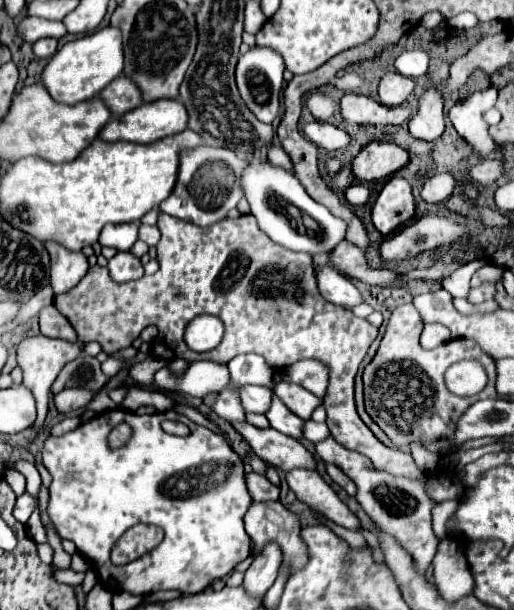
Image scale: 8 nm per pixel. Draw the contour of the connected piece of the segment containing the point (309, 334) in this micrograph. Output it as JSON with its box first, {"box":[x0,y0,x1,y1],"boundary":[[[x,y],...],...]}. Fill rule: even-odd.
{"box":[55,212,465,502],"boundary":[[[161,212],[157,226],[161,230],[161,240],[157,244],[157,260],[161,268],[153,276],[145,274],[139,280],[119,284],[111,280],[107,268],[93,266],[89,268],[87,276],[79,282],[79,286],[75,286],[75,290],[55,298],[55,308],[73,324],[81,342],[89,342],[89,340],[99,342],[107,354],[113,354],[121,348],[127,348],[141,334],[145,326],[155,324],[159,328],[159,334],[151,342],[151,356],[161,358],[161,360],[169,360],[175,356],[175,358],[187,358],[187,360],[211,360],[211,362],[219,362],[225,366],[237,354],[255,352],[255,354],[261,354],[265,362],[275,370],[285,370],[291,364],[299,360],[307,360],[307,358],[319,360],[329,368],[329,386],[323,398],[323,406],[325,406],[326,424],[331,430],[331,436],[347,450],[365,454],[377,470],[383,470],[395,476],[427,480],[429,494],[433,500],[437,502],[459,500],[465,486],[461,484],[457,476],[427,476],[425,472],[417,468],[409,452],[393,450],[381,444],[359,418],[357,408],[355,408],[355,398],[353,398],[353,384],[355,384],[355,374],[357,374],[361,360],[365,358],[371,342],[377,338],[377,328],[373,328],[365,319],[357,318],[351,310],[329,304],[319,294],[311,254],[293,252],[289,248],[275,244],[271,238],[267,238],[267,234],[259,230],[253,214],[245,214],[235,220],[225,218],[221,222],[215,222],[213,226],[201,228],[201,226],[183,222],[179,218],[173,218]],[[201,314],[217,316],[223,322],[225,332],[217,348],[207,350],[207,352],[193,352],[185,344],[183,332],[187,324],[195,316],[201,316]]]}

